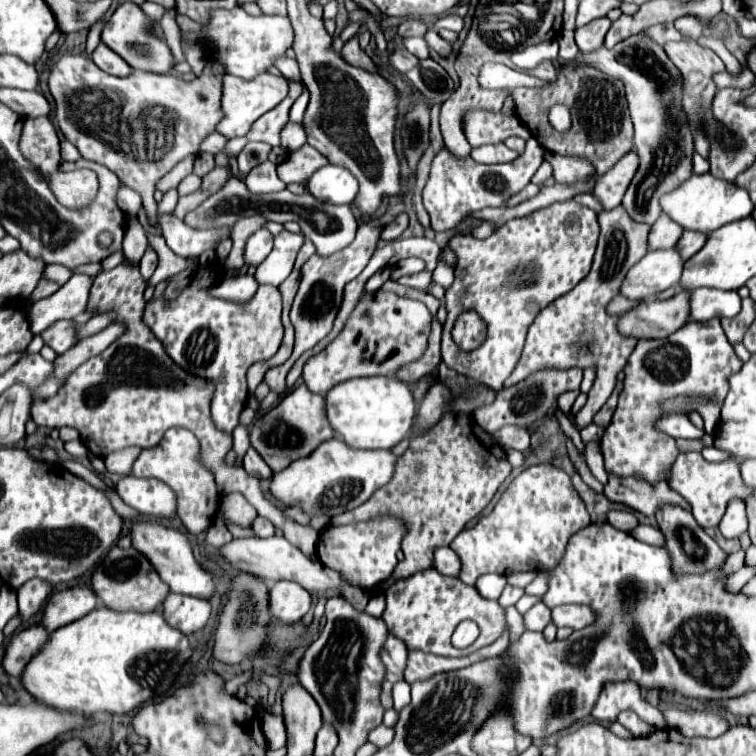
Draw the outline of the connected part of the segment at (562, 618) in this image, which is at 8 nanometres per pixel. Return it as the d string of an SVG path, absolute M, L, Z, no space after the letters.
M563 605L553 609L553 623L557 629L561 627L583 629L593 621L595 621L595 613L585 605Z

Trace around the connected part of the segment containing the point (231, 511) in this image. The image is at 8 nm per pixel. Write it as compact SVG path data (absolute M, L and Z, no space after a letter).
M229 493L223 497L223 513L229 521L243 529L251 529L251 521L257 517L255 507L241 493Z

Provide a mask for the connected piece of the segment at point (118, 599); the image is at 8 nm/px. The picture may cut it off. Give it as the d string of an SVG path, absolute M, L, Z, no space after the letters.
M117 545L99 563L93 575L93 591L99 593L97 597L101 597L105 607L115 611L159 611L171 593L171 589L161 581L159 573L155 573L155 567L143 553L139 553L135 547L121 549Z

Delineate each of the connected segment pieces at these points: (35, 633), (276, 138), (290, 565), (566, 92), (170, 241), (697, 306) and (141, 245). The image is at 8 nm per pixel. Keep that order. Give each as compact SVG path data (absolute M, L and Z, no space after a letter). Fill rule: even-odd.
M31 625L27 629L17 631L9 639L5 649L5 659L3 659L5 671L13 677L21 677L27 663L37 655L37 651L41 651L45 641L49 641L49 633L43 625Z
M289 83L289 95L273 111L265 113L263 117L259 117L253 123L249 135L245 135L245 143L263 141L271 147L279 147L281 145L281 129L289 121L289 109L301 93L303 93L303 87L299 83Z
M283 535L281 537L269 537L269 539L259 539L259 537L249 537L249 539L233 539L231 543L223 545L221 547L221 555L223 555L223 561L227 561L231 567L235 569L243 569L247 573L255 573L257 577L263 577L263 581L267 583L275 583L275 581L281 581L281 579L287 579L287 581L295 581L299 583L301 587L305 589L319 589L319 591L325 591L325 589L341 589L341 595L351 603L355 605L355 609L363 611L367 601L369 601L369 595L367 591L359 589L359 587L353 587L349 583L345 583L337 571L333 569L327 569L323 563L319 561L311 561L307 555L303 555L293 543L289 543Z
M577 69L573 73L561 73L559 79L543 89L517 89L515 115L531 131L531 135L549 153L565 157L587 157L599 175L609 171L629 149L633 149L633 123L629 117L623 83L607 77L597 69ZM553 103L565 103L571 109L573 125L569 131L559 133L547 121L547 109Z
M171 215L161 217L161 229L169 249L179 257L199 257L205 251L215 251L221 241L231 237L233 231L233 227L193 229Z
M699 287L691 293L691 319L709 321L713 317L737 317L741 311L741 297L737 291L719 291Z
M131 225L127 227L127 233L125 233L125 239L123 239L123 253L125 253L125 259L133 265L137 265L143 257L147 249L147 237L145 237L145 231L141 225Z

